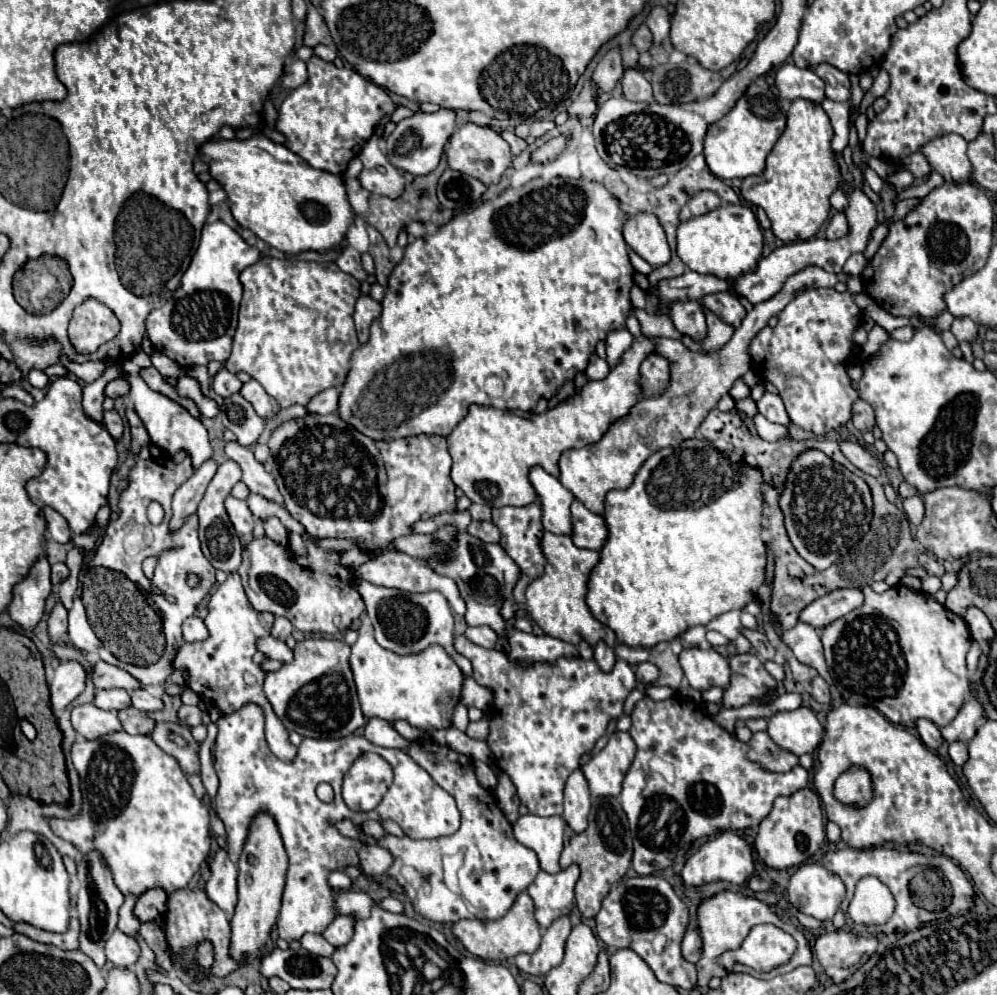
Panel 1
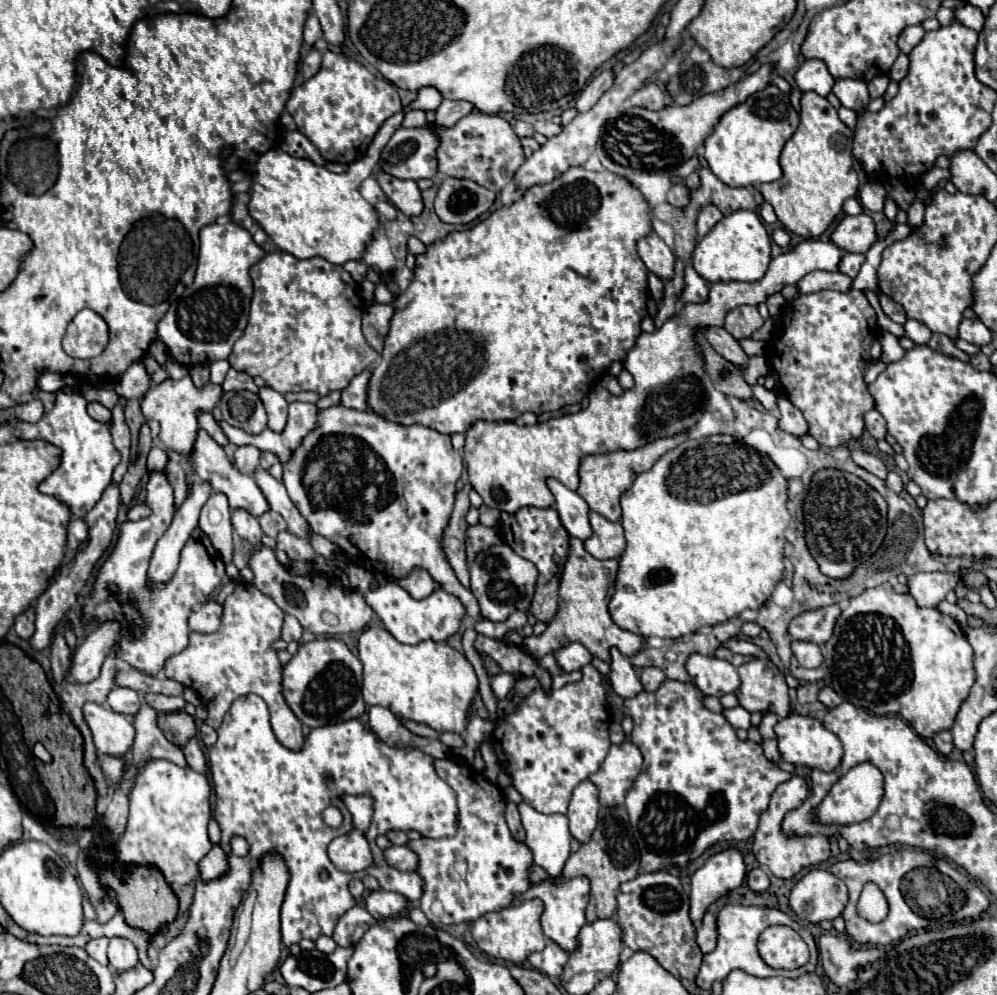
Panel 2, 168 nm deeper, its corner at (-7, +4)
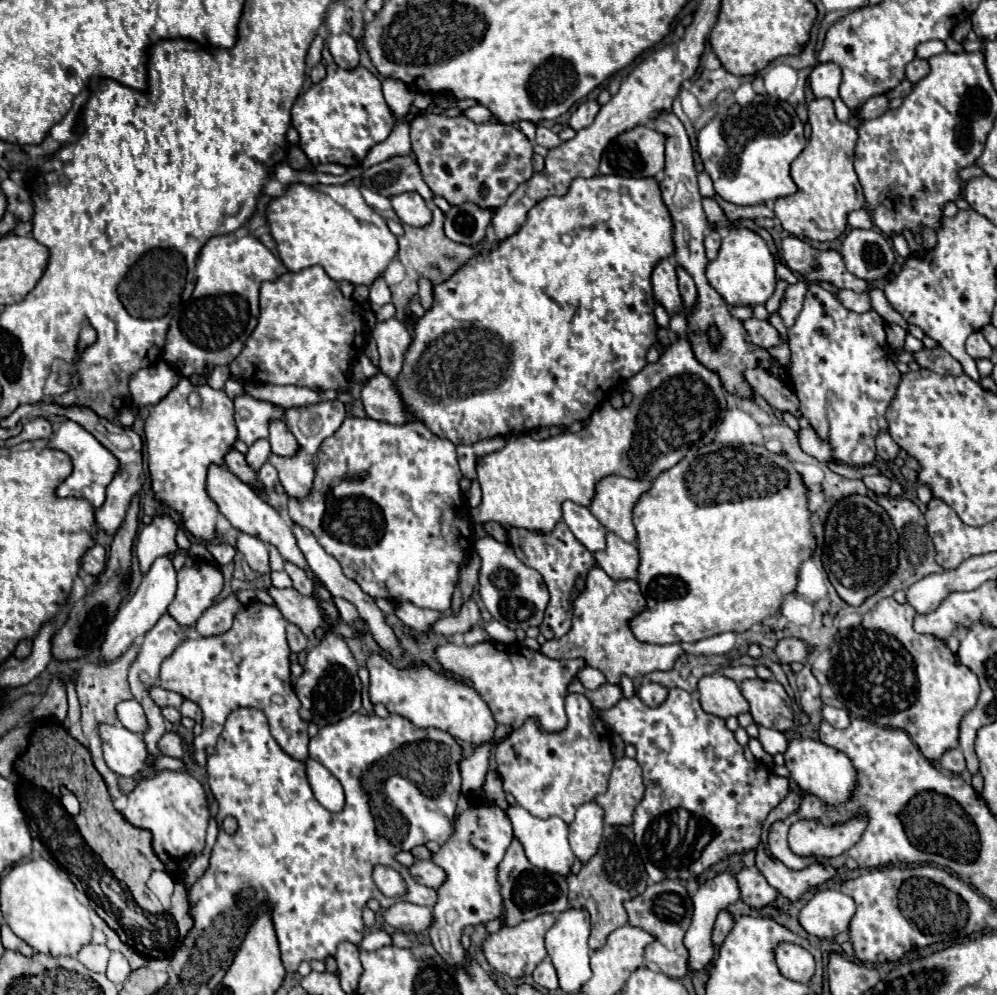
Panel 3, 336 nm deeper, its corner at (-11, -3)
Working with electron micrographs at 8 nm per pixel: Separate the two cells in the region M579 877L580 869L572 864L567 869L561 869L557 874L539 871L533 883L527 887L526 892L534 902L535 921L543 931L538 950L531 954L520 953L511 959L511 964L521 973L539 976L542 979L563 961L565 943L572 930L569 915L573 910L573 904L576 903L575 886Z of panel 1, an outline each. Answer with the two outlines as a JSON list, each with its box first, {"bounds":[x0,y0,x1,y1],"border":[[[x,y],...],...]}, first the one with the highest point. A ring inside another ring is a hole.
[{"bounds":[527,864,580,929],"border":[[[572,864],[557,874],[539,871],[527,887],[527,894],[534,902],[534,917],[537,925],[548,929],[557,919],[569,917],[576,903],[575,886],[579,881],[580,869]]]},{"bounds":[511,917,571,979],"border":[[[569,917],[557,919],[552,926],[542,931],[542,940],[538,950],[531,954],[517,954],[511,959],[511,964],[521,973],[539,976],[542,979],[563,961],[565,943],[571,930]]]}]

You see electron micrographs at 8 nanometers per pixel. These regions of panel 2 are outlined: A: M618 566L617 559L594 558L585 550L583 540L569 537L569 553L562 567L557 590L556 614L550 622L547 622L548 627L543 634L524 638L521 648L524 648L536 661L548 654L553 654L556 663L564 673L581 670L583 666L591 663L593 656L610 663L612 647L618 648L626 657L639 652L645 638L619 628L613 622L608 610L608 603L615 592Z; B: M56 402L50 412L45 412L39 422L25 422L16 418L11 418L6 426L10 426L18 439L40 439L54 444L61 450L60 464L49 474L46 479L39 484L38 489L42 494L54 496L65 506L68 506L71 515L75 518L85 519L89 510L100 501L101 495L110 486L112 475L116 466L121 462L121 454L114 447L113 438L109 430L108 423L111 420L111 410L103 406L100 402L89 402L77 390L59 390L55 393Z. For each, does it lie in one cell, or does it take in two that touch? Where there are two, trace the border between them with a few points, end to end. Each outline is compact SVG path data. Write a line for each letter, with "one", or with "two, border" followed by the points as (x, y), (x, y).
A: two, border (553, 653), (561, 645), (566, 645), (570, 641), (579, 641), (593, 655)
B: two, border (89, 403), (86, 406), (87, 413), (91, 417), (107, 424)

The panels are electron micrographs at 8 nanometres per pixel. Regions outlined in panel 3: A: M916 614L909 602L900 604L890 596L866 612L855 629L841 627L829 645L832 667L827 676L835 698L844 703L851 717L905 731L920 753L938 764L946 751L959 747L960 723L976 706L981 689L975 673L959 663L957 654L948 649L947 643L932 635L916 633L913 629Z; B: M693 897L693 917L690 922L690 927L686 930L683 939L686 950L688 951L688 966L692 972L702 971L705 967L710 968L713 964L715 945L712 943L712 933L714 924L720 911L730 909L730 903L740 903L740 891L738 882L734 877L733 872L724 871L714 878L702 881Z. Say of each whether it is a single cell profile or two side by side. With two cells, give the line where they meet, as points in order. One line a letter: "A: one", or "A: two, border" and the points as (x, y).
A: one
B: one

